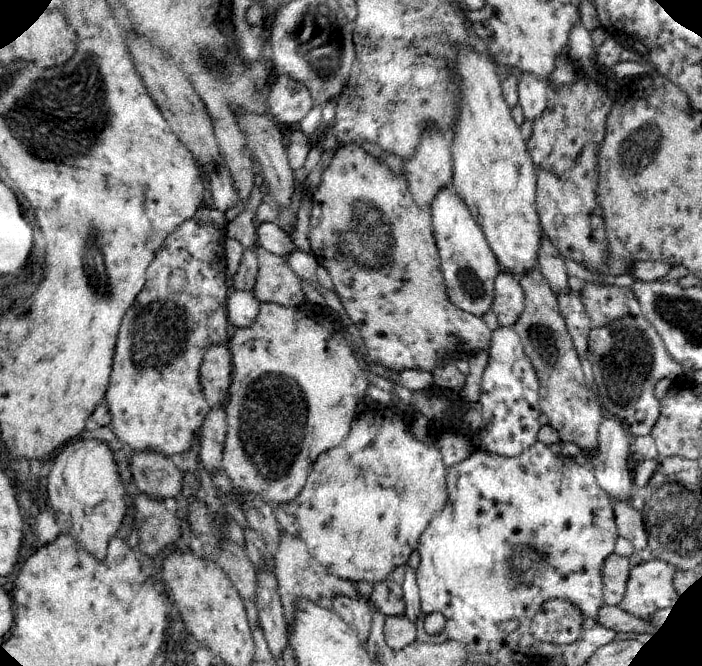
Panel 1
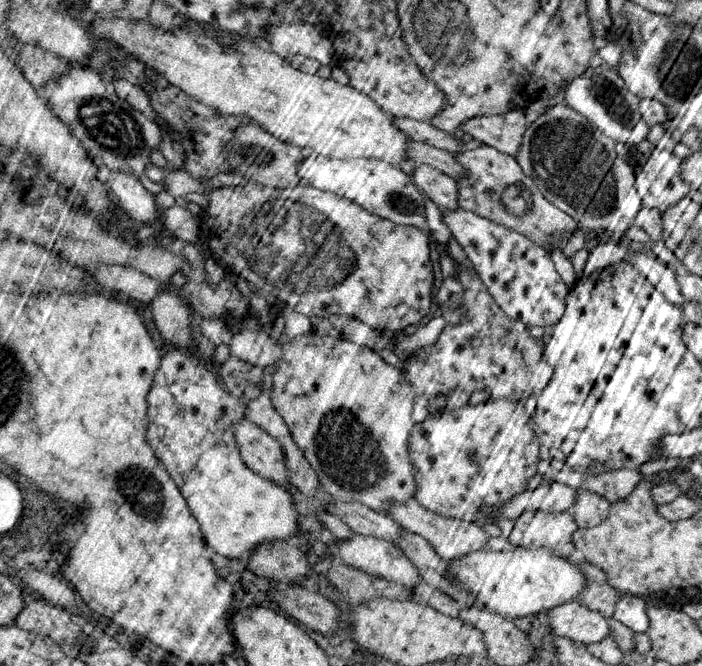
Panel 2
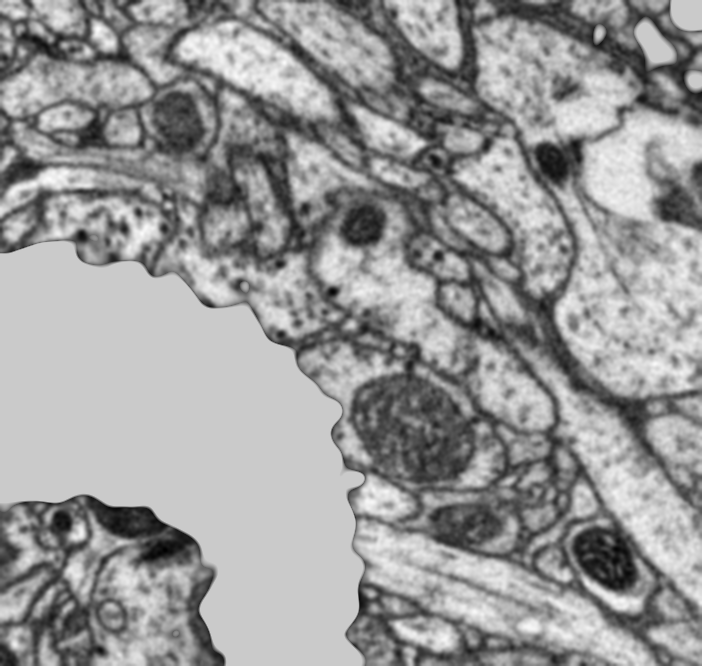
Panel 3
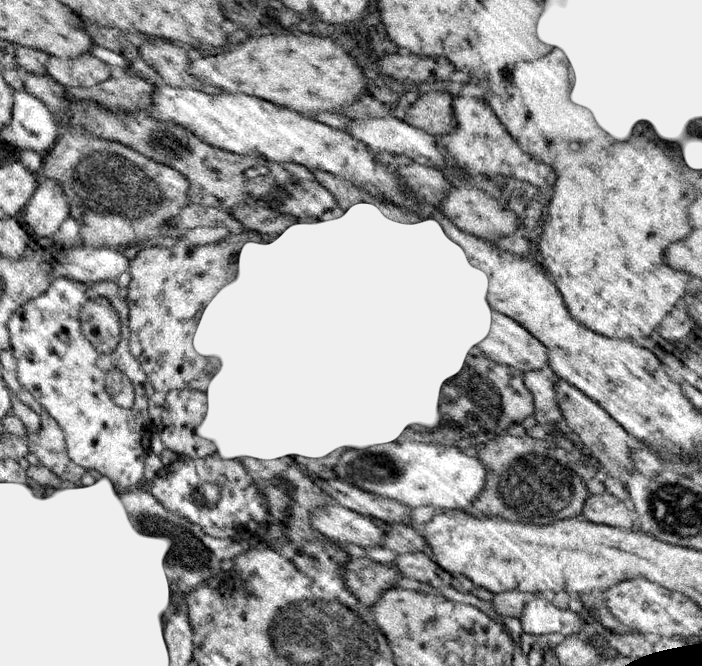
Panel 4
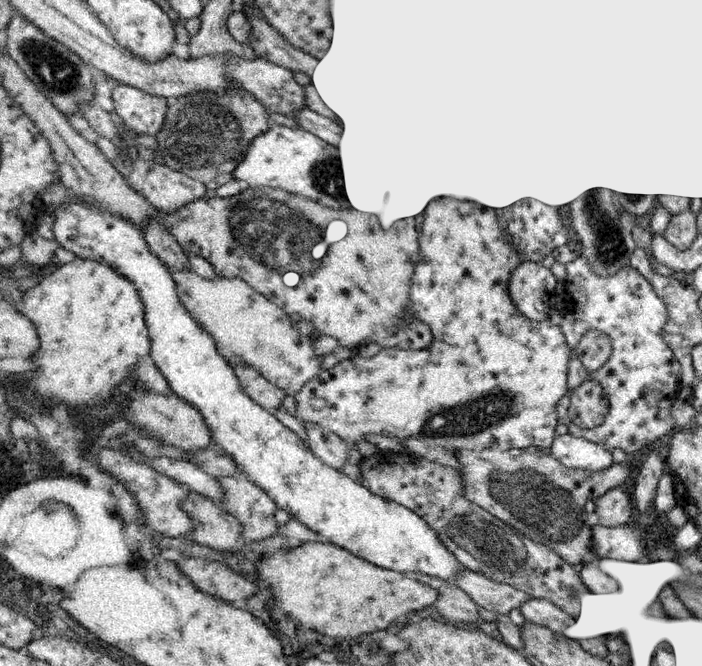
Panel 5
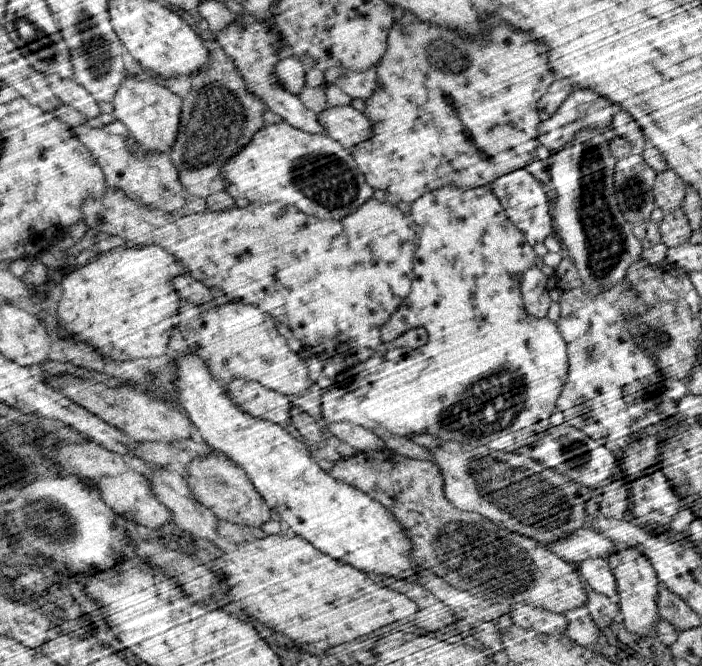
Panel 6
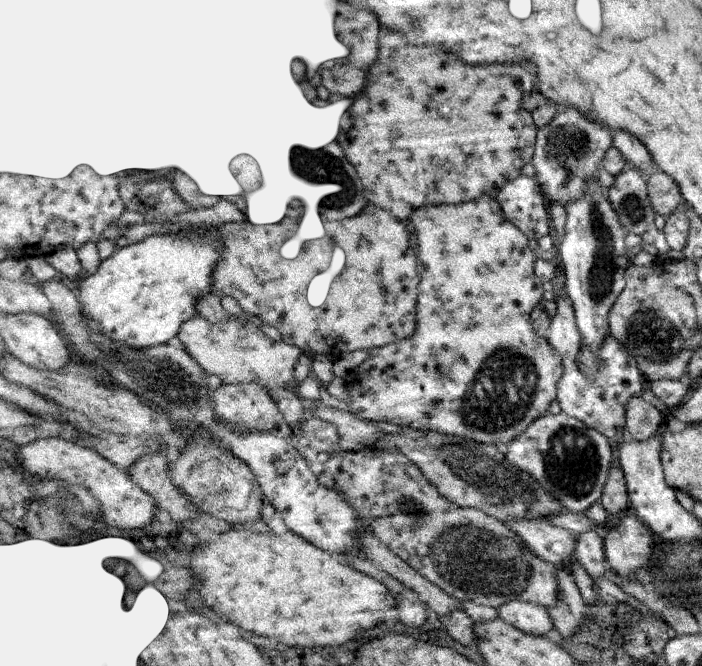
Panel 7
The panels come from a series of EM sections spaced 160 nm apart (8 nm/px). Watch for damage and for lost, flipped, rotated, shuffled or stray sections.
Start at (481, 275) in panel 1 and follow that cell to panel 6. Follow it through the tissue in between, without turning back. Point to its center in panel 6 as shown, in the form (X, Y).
(317, 174)

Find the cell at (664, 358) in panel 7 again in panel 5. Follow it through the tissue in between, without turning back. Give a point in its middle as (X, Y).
(684, 332)

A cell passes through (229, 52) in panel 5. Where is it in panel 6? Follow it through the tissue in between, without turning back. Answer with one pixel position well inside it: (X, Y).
(220, 117)

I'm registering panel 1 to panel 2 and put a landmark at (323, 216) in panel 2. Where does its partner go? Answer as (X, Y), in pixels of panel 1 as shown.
(403, 232)

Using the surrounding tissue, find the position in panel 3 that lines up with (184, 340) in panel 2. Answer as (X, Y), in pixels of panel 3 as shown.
(526, 334)

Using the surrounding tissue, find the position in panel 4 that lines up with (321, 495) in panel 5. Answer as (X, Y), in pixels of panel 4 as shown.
(356, 167)

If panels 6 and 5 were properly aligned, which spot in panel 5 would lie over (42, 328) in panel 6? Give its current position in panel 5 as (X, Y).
(44, 328)

